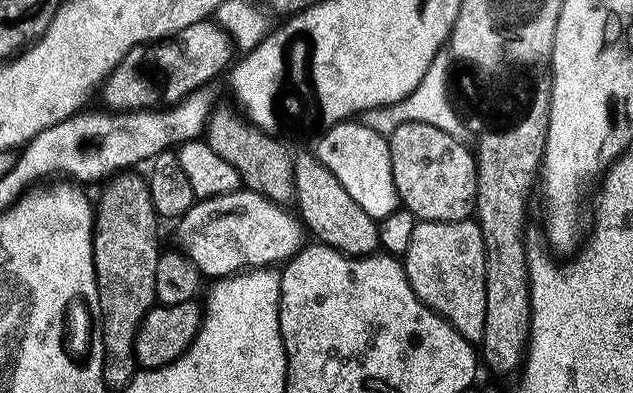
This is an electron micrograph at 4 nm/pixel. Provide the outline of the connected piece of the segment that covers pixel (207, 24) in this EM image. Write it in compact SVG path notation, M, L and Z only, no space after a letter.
M211 18L193 22L193 26L185 26L176 36L150 46L131 48L101 85L101 96L103 92L103 100L108 104L104 105L120 113L159 110L177 104L190 92L207 86L214 76L222 77L233 60L231 50L231 37Z

